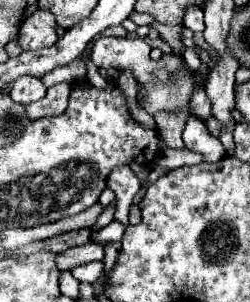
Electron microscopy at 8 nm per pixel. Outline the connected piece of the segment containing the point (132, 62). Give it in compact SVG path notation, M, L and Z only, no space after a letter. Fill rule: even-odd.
M99 37L95 43L93 43L93 49L91 49L91 61L97 65L97 67L103 67L103 69L129 69L133 71L135 79L141 83L141 101L139 105L149 111L149 113L155 113L159 109L163 111L179 111L183 107L183 103L189 103L191 99L191 93L195 91L195 79L181 67L183 59L181 57L175 57L175 55L163 55L159 61L153 61L149 59L149 53L151 53L151 47L147 45L145 39L141 37Z

